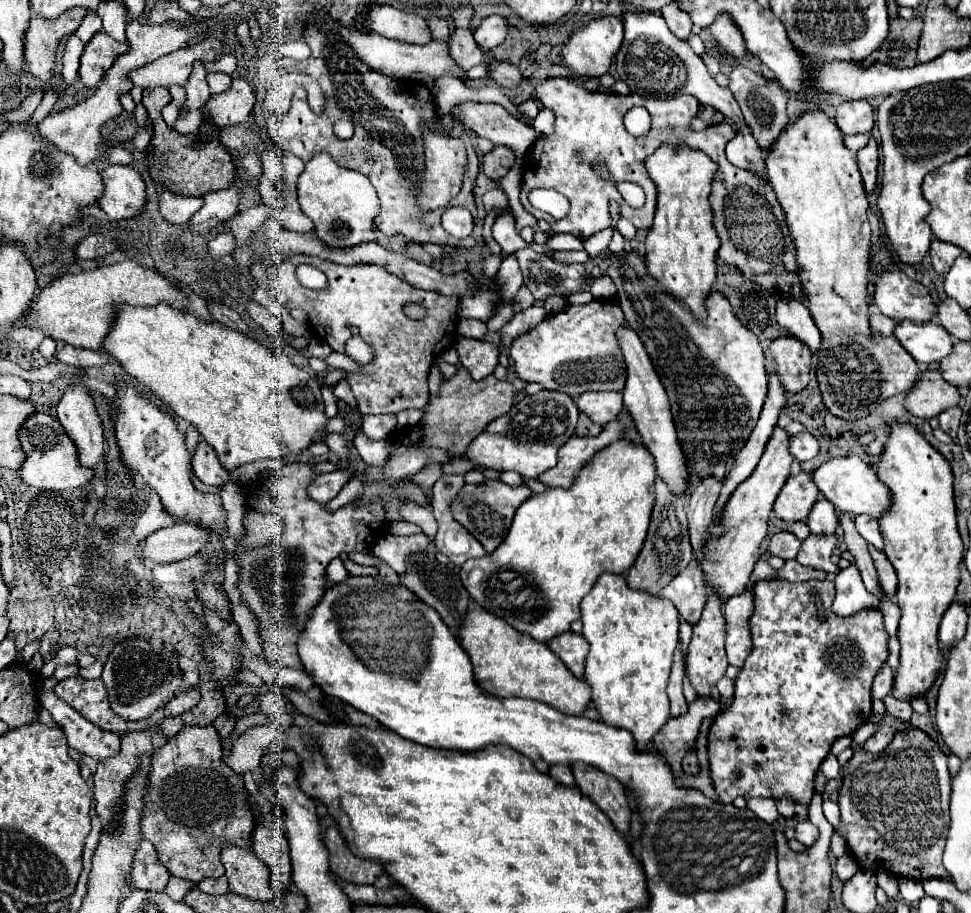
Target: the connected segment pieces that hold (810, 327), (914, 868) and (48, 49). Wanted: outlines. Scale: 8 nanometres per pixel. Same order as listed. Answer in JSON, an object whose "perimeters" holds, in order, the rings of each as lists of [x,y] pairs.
{"perimeters":[[[[778,301],[776,303],[776,319],[782,329],[786,329],[792,337],[802,341],[812,355],[816,355],[822,345],[822,335],[802,301]]],[[[914,727],[900,731],[880,755],[872,755],[858,747],[852,759],[844,765],[844,781],[838,791],[838,805],[842,813],[842,825],[838,833],[846,839],[854,859],[864,869],[878,869],[882,861],[890,861],[892,873],[898,877],[902,875],[918,881],[928,877],[946,879],[948,873],[942,867],[942,835],[946,835],[946,827],[950,823],[948,801],[950,773],[946,753],[922,729]]],[[[84,7],[68,9],[58,21],[44,21],[40,17],[32,17],[24,33],[24,61],[28,63],[30,73],[42,81],[46,89],[58,87],[58,81],[52,81],[54,73],[54,57],[62,37],[68,37],[78,29],[86,15]]]]}

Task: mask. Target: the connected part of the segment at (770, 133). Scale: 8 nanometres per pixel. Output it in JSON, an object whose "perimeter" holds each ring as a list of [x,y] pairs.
{"perimeter":[[[738,65],[730,73],[730,91],[734,93],[738,105],[744,113],[744,119],[746,119],[748,127],[752,129],[754,139],[758,141],[758,145],[762,149],[768,149],[774,143],[774,137],[778,137],[782,127],[786,127],[786,123],[788,123],[786,91],[776,81],[768,81],[764,76],[748,71],[744,65]]]}

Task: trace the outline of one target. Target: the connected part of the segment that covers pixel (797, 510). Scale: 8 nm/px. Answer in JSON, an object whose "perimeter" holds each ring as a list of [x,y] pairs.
{"perimeter":[[[800,471],[798,475],[790,475],[774,503],[774,515],[782,521],[792,523],[806,521],[806,515],[818,501],[818,493],[820,489],[816,487],[808,473]]]}

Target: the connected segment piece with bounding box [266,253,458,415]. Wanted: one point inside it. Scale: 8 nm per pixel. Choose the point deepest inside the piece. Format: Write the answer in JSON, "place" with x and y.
{"place":[368,297]}

